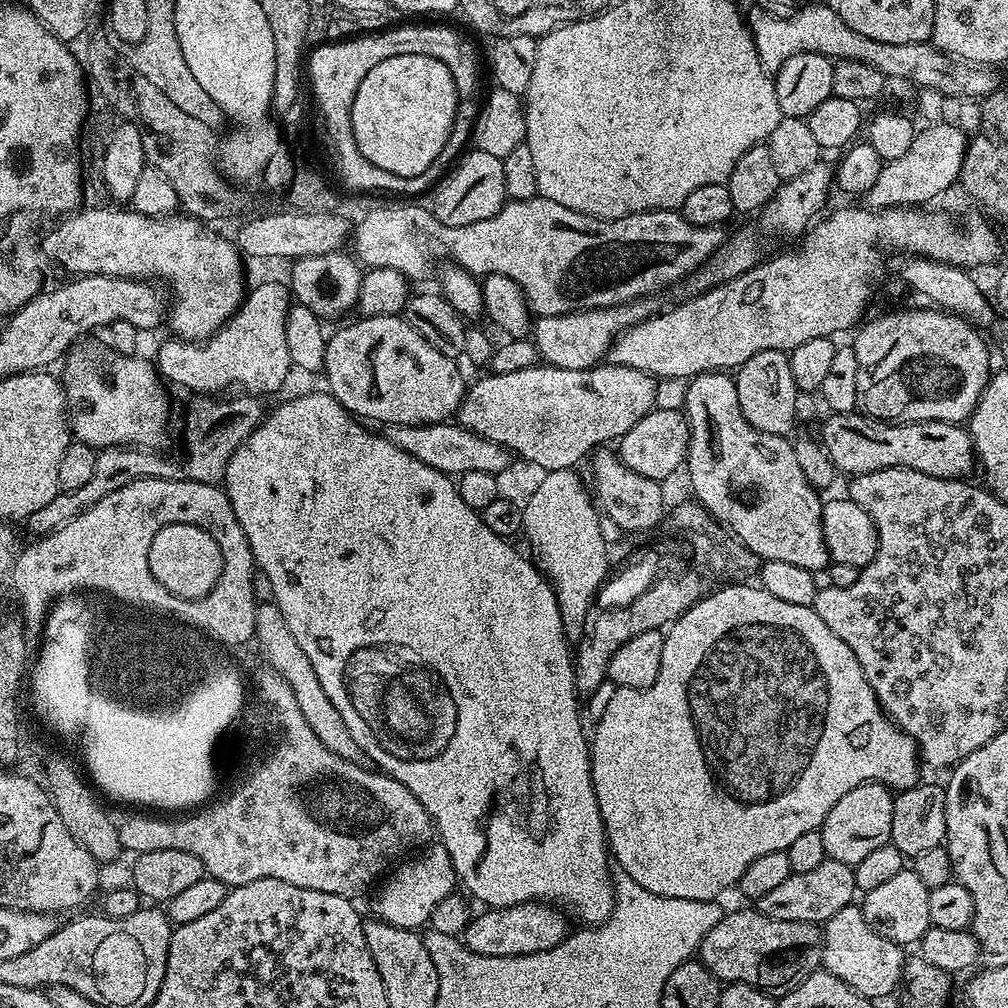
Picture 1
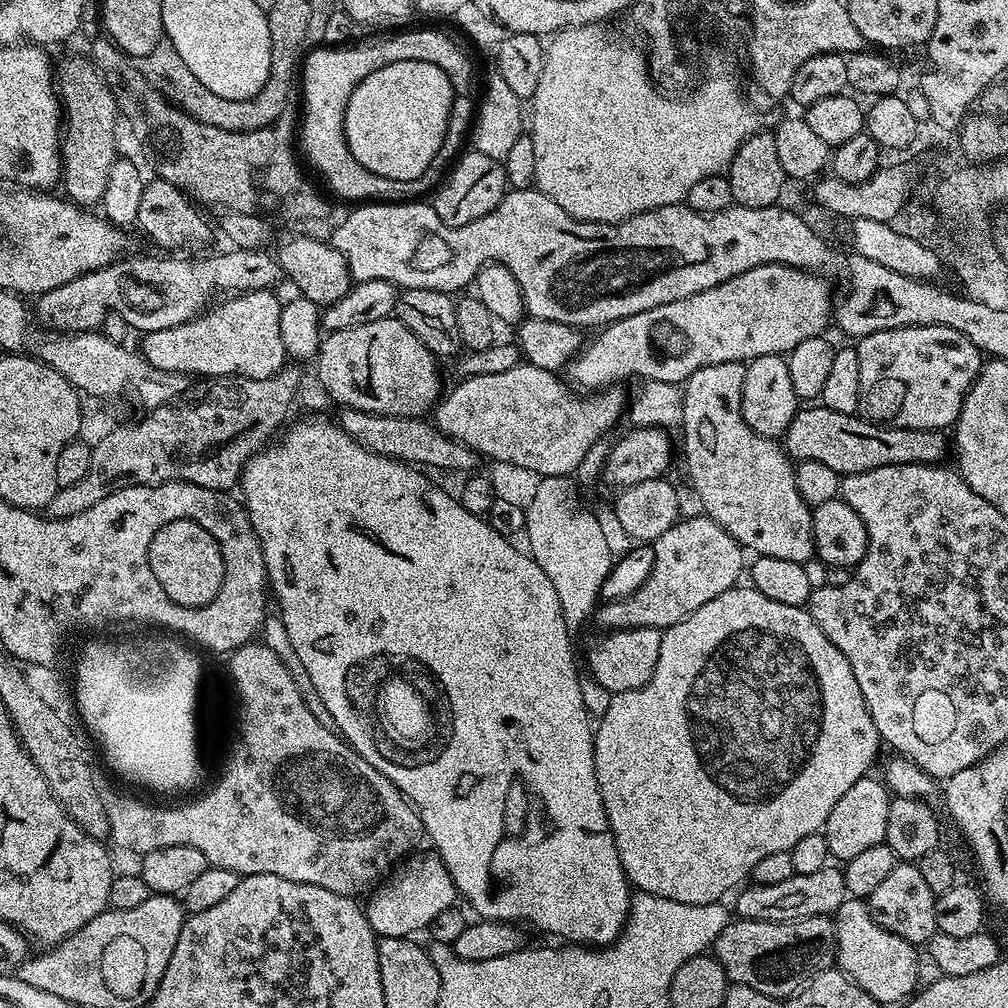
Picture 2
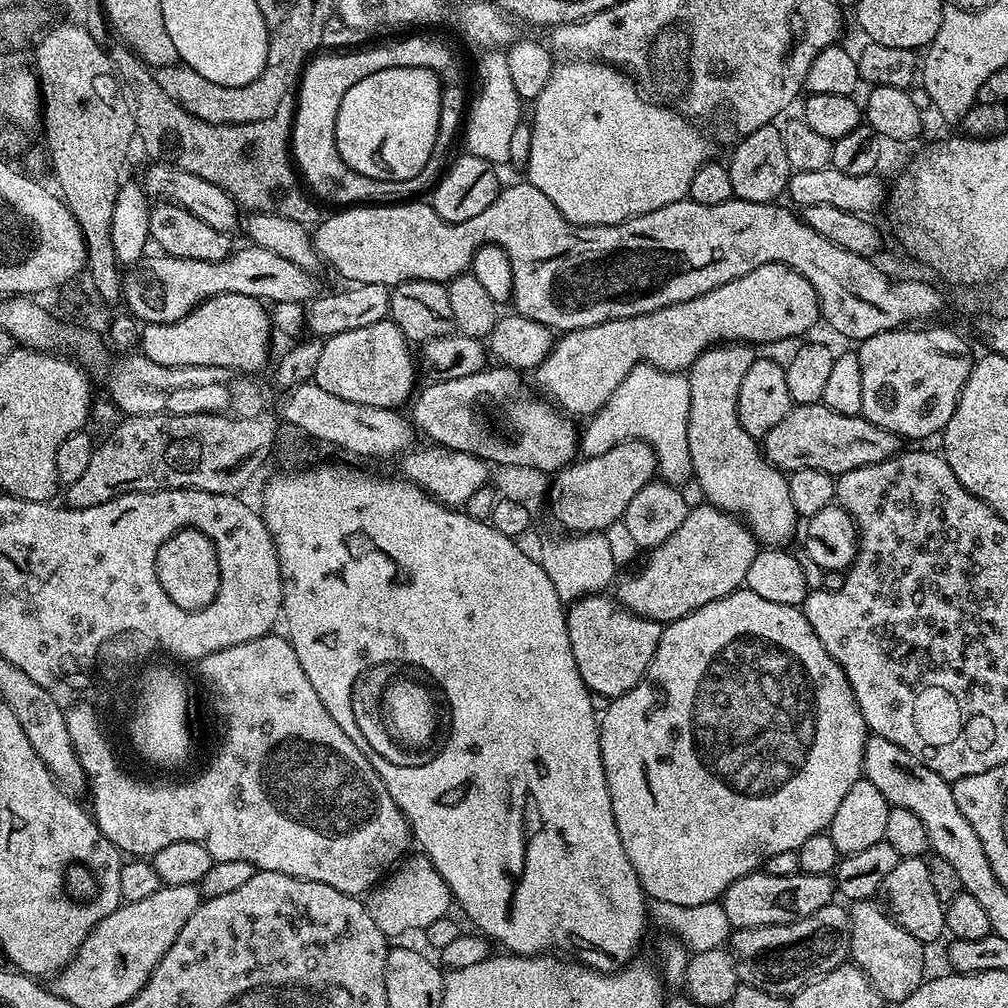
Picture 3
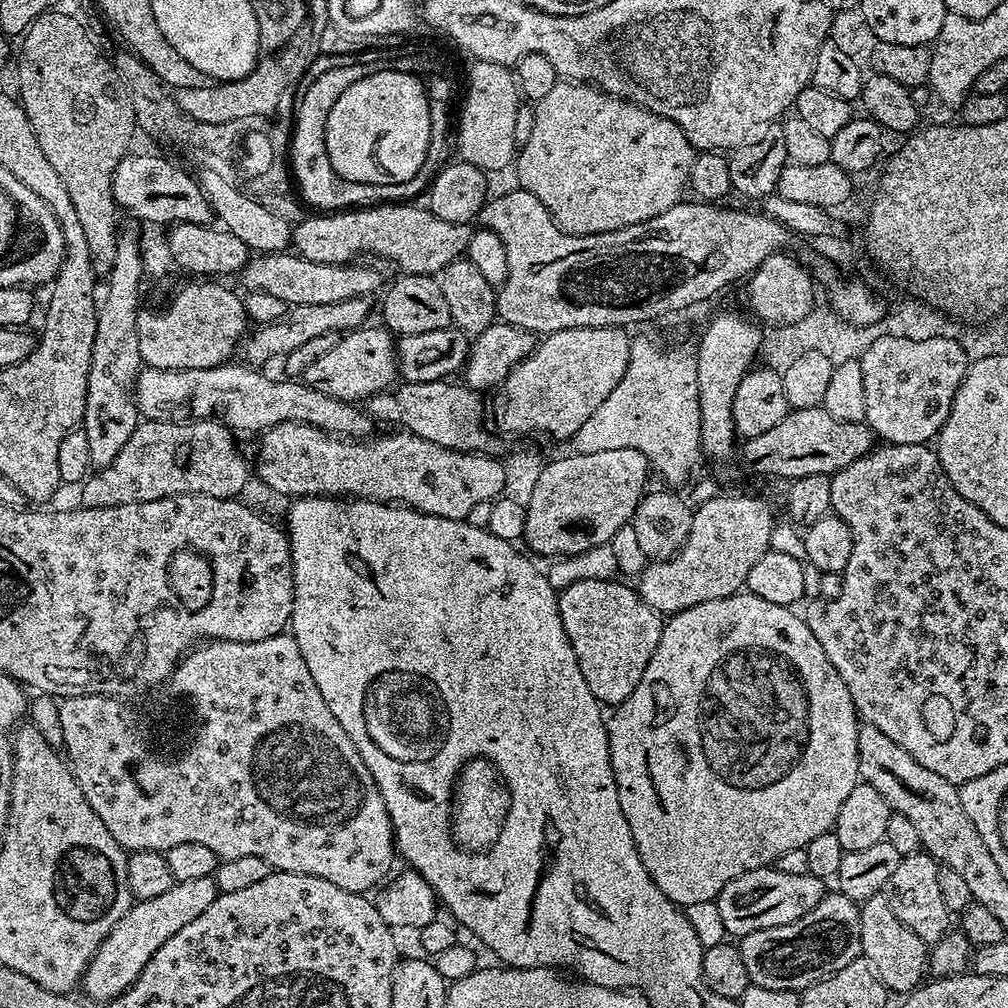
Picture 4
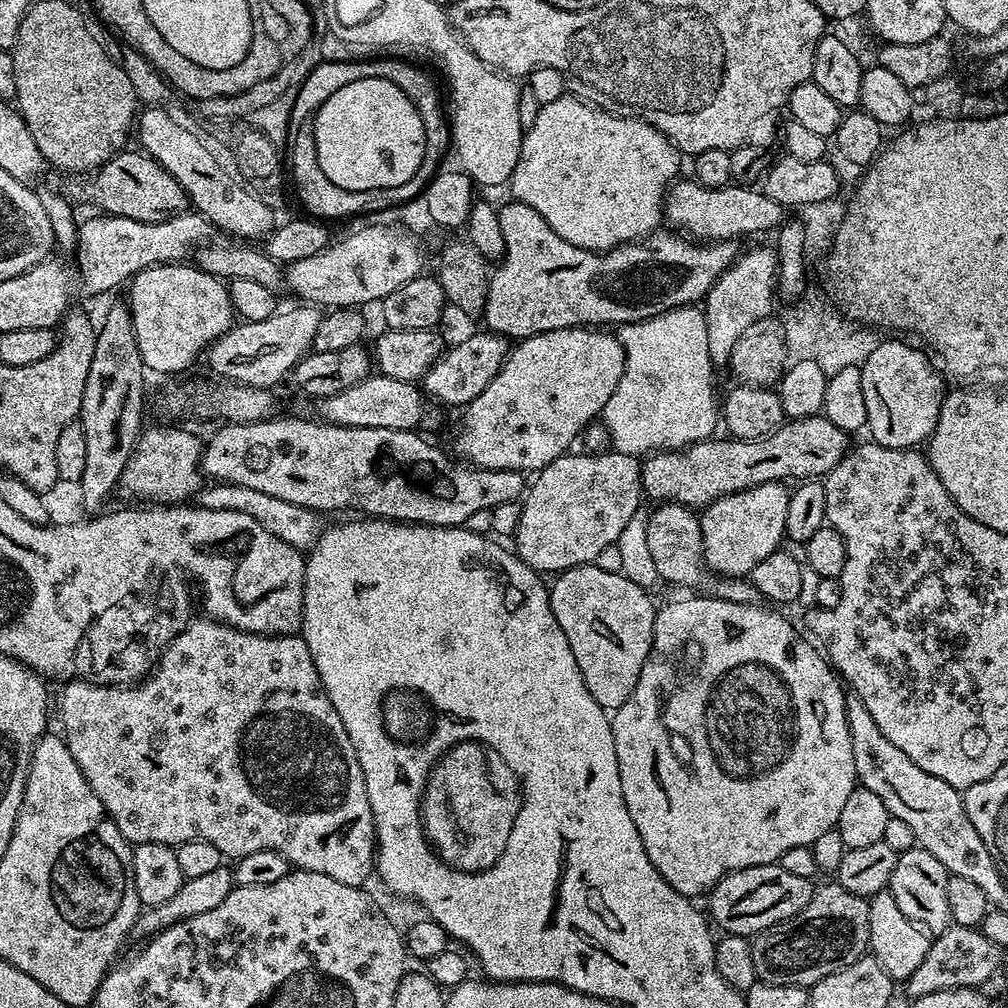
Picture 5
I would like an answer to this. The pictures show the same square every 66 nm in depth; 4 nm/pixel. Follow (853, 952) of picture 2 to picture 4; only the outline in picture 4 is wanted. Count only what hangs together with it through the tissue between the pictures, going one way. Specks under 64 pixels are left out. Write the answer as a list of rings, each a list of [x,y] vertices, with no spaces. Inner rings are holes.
[[[884,892],[860,904],[860,950],[889,993],[907,994],[925,983],[930,968],[929,945],[924,944],[910,926],[898,922],[898,914],[894,914],[894,906]]]

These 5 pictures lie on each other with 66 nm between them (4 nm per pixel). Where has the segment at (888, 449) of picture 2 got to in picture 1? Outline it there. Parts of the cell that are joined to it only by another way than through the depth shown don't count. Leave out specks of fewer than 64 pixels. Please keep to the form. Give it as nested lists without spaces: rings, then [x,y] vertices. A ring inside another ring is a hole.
[[[855,412],[825,415],[818,439],[826,454],[834,462],[837,473],[848,472],[849,477],[870,474],[887,468],[909,468],[934,478],[954,480],[967,477],[972,464],[977,463],[972,449],[972,436],[967,427],[941,420],[923,420],[909,424],[893,424]]]

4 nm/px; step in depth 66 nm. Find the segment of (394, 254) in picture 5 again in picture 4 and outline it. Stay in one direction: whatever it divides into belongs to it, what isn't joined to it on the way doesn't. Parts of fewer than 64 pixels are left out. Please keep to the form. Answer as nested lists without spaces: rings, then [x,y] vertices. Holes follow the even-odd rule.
[[[287,251],[256,254],[249,259],[242,273],[242,279],[248,292],[274,294],[274,298],[282,298],[282,302],[286,305],[323,306],[325,302],[342,302],[346,298],[355,296],[371,297],[372,291],[376,287],[377,289],[381,287],[379,270],[360,263],[364,262],[351,264],[310,262],[306,258],[289,254]]]

